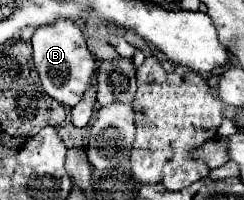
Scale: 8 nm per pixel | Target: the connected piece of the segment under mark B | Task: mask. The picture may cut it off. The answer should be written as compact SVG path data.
M59 19L51 27L37 29L31 37L31 47L33 47L33 63L39 73L43 91L53 99L57 99L59 103L75 107L81 101L83 91L91 83L91 77L97 69L97 61L89 53L81 29L73 21Z

